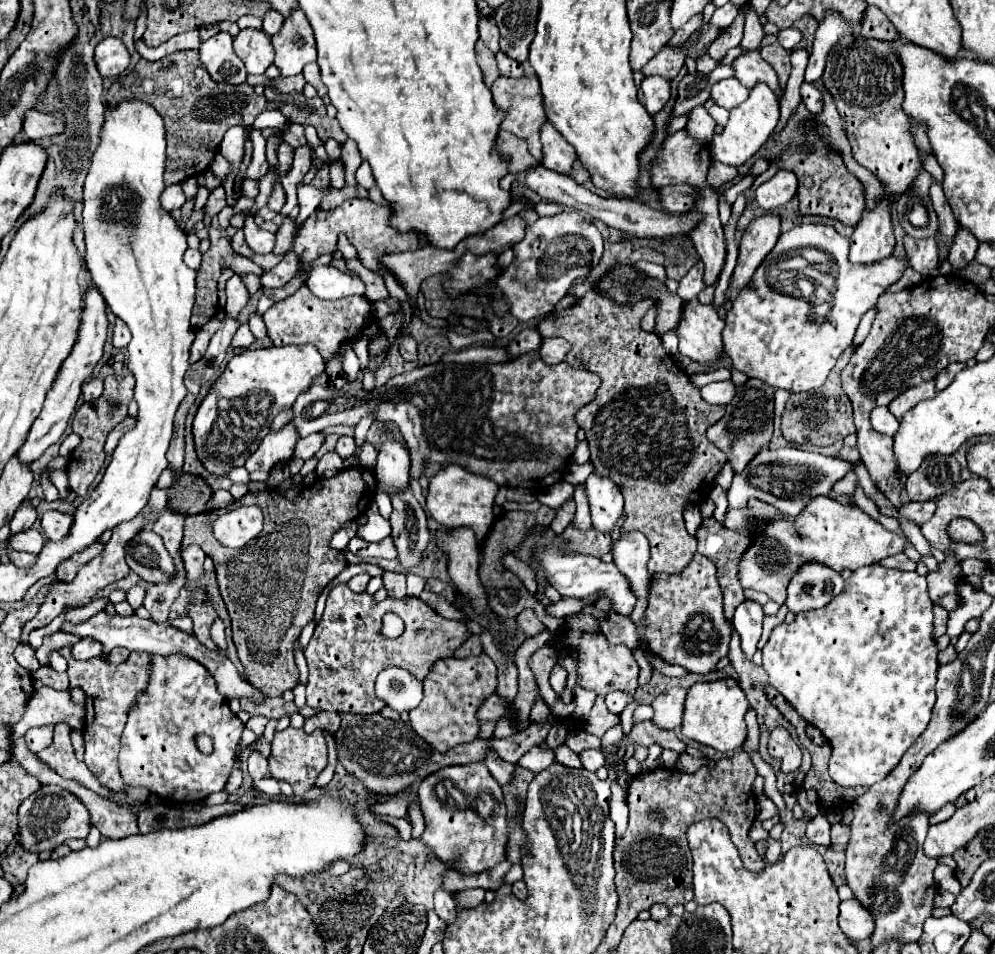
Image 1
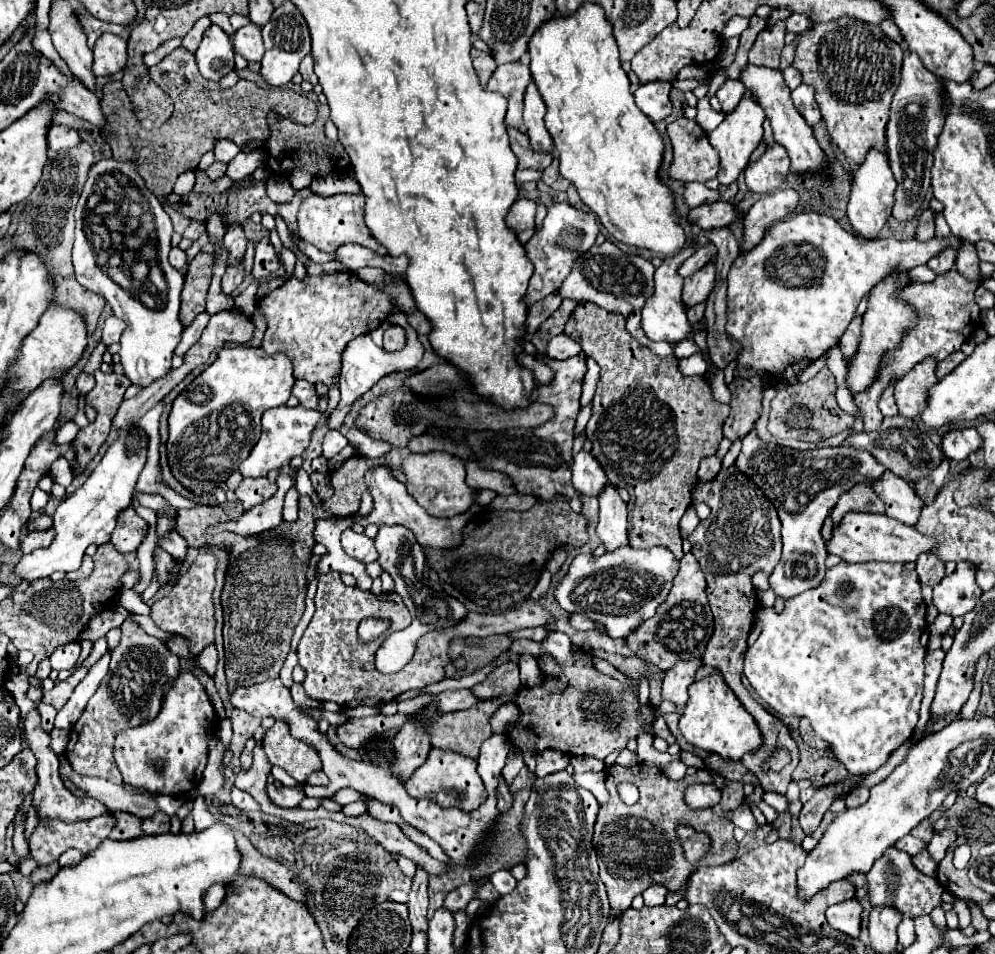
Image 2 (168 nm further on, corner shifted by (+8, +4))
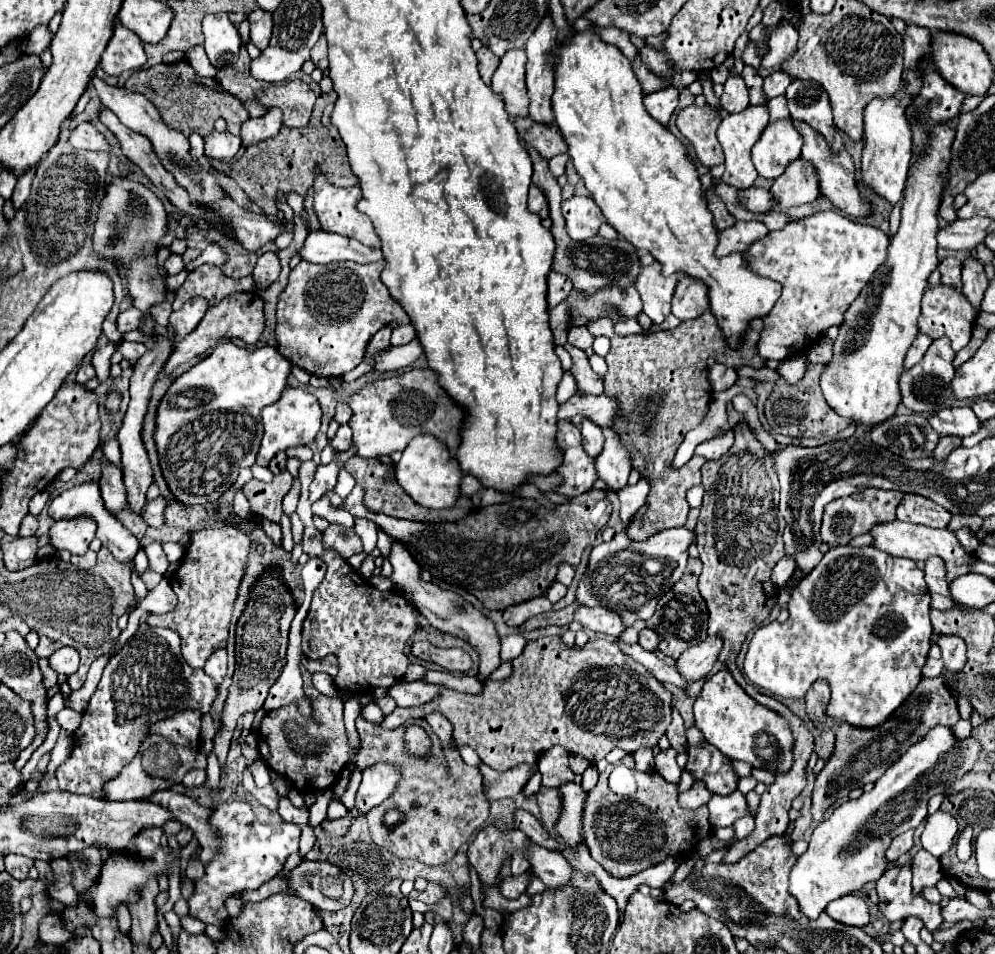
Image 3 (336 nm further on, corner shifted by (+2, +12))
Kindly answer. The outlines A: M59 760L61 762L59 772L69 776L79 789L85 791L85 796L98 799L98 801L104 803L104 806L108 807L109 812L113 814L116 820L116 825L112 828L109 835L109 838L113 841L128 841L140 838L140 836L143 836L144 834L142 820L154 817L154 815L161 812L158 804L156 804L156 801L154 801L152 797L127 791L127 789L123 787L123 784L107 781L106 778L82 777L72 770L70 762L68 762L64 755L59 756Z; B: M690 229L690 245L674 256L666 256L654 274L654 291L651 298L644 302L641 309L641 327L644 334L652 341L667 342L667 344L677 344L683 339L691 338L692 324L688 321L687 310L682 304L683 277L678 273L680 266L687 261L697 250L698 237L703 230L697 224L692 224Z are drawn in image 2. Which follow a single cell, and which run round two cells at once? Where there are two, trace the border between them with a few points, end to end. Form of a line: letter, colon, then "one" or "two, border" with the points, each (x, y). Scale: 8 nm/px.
A: two, border (112, 813), (117, 810), (127, 811), (141, 820)
B: one

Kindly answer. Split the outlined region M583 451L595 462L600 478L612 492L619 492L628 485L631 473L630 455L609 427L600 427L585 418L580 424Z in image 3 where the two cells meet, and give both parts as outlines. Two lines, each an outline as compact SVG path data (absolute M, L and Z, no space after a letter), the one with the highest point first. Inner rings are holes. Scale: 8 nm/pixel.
M585 418L580 424L579 431L581 431L583 451L592 461L595 461L604 448L605 439L602 428L592 420Z
M602 427L604 435L604 448L602 453L595 459L595 468L600 478L612 492L619 492L628 485L628 478L631 473L630 455L612 428Z

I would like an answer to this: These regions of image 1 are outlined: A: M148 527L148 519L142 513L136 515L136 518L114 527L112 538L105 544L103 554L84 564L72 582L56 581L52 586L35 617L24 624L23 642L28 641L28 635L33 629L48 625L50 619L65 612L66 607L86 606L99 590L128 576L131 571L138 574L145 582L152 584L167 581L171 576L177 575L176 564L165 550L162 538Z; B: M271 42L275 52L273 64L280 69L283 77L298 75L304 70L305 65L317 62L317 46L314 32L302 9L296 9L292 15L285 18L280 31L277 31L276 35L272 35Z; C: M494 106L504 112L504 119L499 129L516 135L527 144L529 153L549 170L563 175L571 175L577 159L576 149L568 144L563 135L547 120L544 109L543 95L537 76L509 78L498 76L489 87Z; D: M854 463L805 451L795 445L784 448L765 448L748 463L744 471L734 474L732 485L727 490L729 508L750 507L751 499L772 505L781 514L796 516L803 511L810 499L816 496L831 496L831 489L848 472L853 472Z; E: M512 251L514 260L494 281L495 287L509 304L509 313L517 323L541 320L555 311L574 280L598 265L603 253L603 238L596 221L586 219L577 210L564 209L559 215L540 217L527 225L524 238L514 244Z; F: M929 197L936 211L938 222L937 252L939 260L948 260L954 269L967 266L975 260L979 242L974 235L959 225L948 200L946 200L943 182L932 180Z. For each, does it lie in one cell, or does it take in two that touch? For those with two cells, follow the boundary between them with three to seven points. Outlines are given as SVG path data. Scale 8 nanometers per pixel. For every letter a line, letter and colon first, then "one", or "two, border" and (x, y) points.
A: two, border (147, 528), (144, 527), (140, 530), (124, 547), (125, 560), (131, 570)
B: one
C: two, border (547, 120), (541, 126), (539, 133), (539, 140), (542, 146), (541, 163)
D: one
E: one
F: two, border (958, 223), (951, 241), (947, 258)

